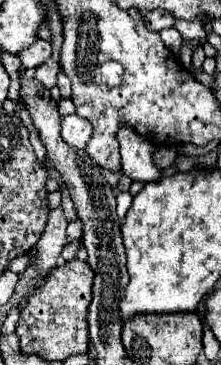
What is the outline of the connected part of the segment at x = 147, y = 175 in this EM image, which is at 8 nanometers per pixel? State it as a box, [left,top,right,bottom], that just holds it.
[118,127,162,181]

